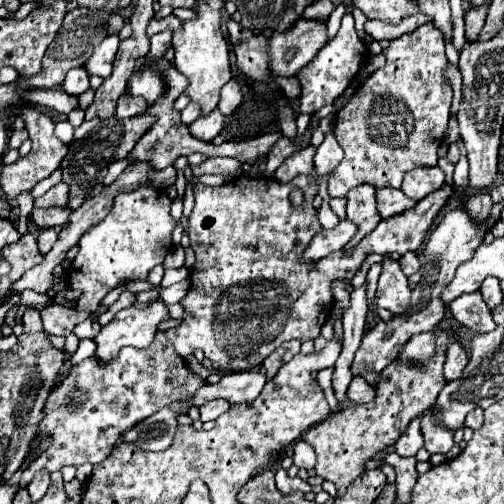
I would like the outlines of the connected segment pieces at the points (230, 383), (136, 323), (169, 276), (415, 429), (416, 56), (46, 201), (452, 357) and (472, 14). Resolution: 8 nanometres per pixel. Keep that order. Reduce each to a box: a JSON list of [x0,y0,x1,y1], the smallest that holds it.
[[193,371,265,407],[93,301,169,363],[161,266,190,287],[393,417,423,457],[329,23,453,197],[35,183,69,207],[445,343,467,381],[465,5,487,43]]

